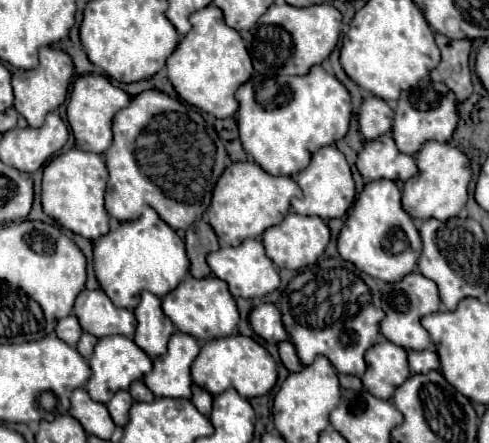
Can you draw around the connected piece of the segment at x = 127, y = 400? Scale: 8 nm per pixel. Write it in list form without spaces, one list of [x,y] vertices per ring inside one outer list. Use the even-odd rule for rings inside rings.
[[[119,391],[119,393],[115,393],[115,397],[107,403],[107,409],[109,409],[109,413],[111,413],[111,419],[115,421],[117,427],[127,425],[131,405],[133,405],[133,397],[129,395],[129,391]]]

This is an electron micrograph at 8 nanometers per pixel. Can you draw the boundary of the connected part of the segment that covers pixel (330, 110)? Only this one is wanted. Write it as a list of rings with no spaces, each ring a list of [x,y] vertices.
[[[313,65],[311,73],[295,77],[255,75],[237,89],[235,97],[239,101],[237,125],[243,149],[271,175],[295,177],[309,165],[315,151],[343,139],[349,129],[349,91],[321,65]]]

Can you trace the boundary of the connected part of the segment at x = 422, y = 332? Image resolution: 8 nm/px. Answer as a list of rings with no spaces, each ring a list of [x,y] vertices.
[[[413,271],[413,273],[405,275],[397,283],[387,283],[381,289],[381,299],[383,299],[383,311],[385,311],[385,317],[379,323],[381,333],[389,341],[393,341],[393,343],[397,343],[397,345],[401,345],[405,349],[415,349],[415,351],[429,349],[431,347],[431,337],[429,337],[427,329],[423,329],[421,317],[441,309],[437,283],[427,279],[427,277],[423,277],[419,271]]]

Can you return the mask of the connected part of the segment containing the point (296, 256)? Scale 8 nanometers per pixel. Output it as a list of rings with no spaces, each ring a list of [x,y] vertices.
[[[289,211],[289,215],[283,219],[281,225],[275,225],[263,233],[263,245],[267,251],[267,257],[277,267],[287,269],[299,269],[305,265],[313,265],[319,255],[323,255],[327,243],[329,243],[329,227],[321,217],[303,217],[295,211]]]

